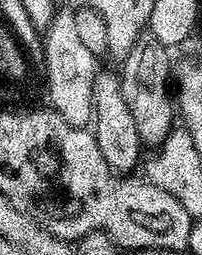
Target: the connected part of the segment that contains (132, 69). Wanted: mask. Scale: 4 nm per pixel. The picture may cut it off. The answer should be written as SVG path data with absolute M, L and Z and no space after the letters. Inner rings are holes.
M143 35L121 62L123 97L127 101L132 120L136 123L139 139L146 147L161 147L176 125L176 109L172 104L172 81L170 85L170 53L171 50L154 37Z

